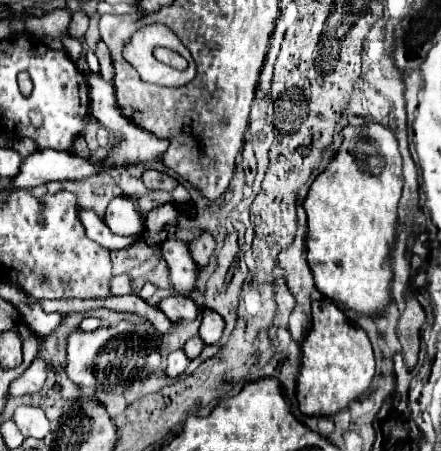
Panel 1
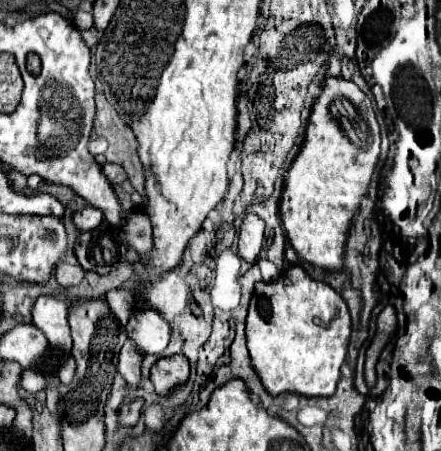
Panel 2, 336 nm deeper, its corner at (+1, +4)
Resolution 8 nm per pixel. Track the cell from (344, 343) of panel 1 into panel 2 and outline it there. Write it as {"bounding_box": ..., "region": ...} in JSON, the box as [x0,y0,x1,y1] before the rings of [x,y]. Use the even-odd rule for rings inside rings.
{"bounding_box":[247,266,351,396],"region":[[[289,266],[273,282],[257,282],[249,312],[247,312],[247,348],[251,356],[251,366],[257,372],[261,384],[273,396],[283,392],[297,392],[303,396],[331,396],[341,378],[341,364],[345,362],[347,344],[351,334],[351,318],[347,304],[341,294],[337,294],[329,284],[313,280],[301,266]]]}

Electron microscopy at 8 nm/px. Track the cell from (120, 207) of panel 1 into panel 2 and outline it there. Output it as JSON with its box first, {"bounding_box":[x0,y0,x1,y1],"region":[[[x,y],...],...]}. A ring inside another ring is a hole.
{"bounding_box":[73,206,103,230],"region":[[[87,206],[85,210],[73,214],[73,222],[75,222],[75,226],[77,226],[79,230],[95,230],[95,228],[99,228],[99,224],[103,222],[103,214],[101,214],[97,208]]]}

